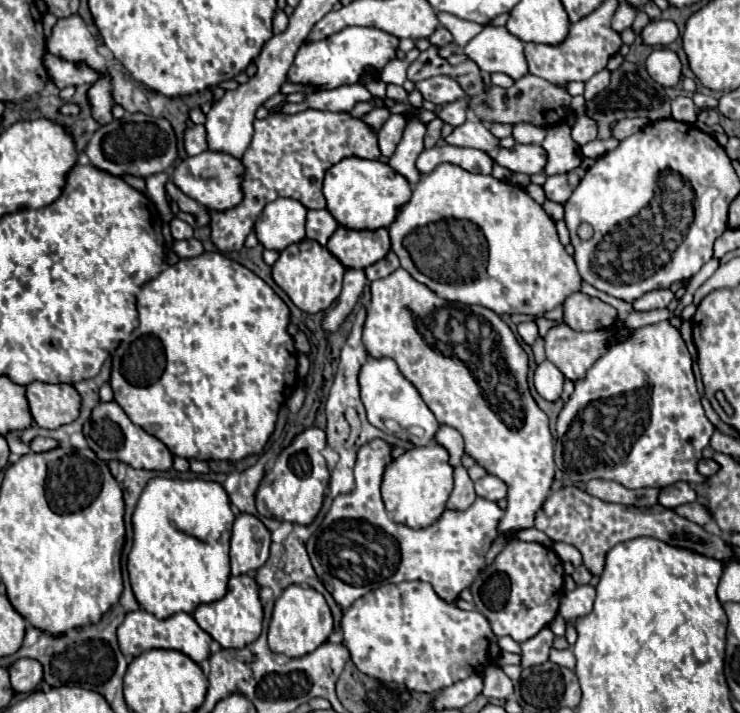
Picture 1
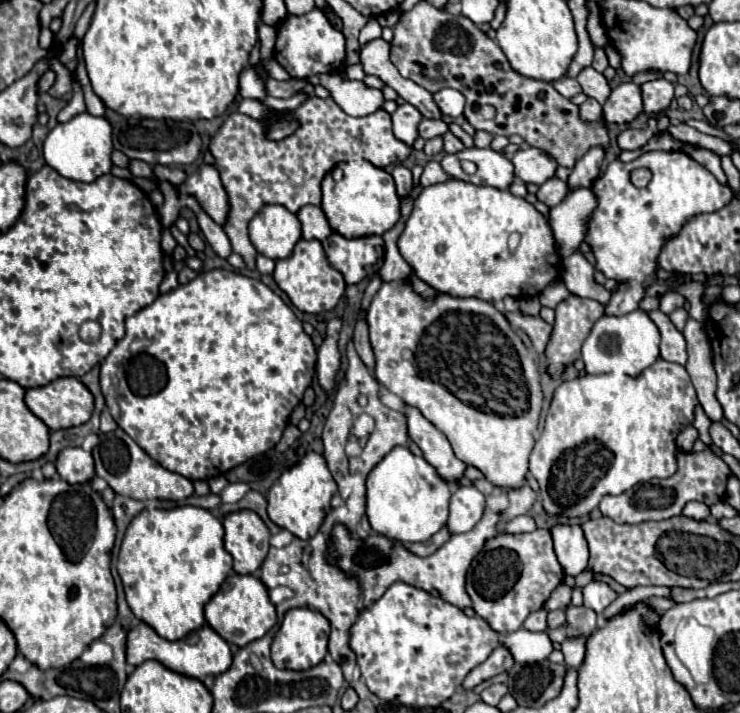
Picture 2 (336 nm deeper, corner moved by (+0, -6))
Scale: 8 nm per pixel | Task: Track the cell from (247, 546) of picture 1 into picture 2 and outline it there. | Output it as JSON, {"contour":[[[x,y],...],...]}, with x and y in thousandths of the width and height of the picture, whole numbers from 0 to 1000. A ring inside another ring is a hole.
{"contour":[[[315,717],[315,719],[304,722],[301,739],[304,739],[304,770],[315,781],[315,798],[323,806],[347,804],[364,773],[366,748],[364,748],[361,736],[350,728],[350,722],[345,722],[345,717]]]}

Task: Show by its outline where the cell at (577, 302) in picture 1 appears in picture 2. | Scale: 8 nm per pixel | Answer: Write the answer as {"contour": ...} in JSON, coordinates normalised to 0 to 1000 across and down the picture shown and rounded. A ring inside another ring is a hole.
{"contour":[[[769,414],[766,419],[761,419],[753,431],[750,431],[750,453],[747,453],[747,467],[745,475],[739,481],[739,492],[736,492],[736,509],[739,509],[739,523],[747,532],[755,532],[764,520],[766,512],[777,509],[785,498],[785,484],[791,478],[791,473],[796,470],[801,453],[815,445],[815,428],[809,422],[801,419],[788,419],[780,414]]]}

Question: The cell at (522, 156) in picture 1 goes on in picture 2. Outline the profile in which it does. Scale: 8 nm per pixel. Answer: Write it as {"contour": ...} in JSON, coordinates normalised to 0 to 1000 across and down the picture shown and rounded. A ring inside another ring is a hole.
{"contour":[[[726,206],[701,209],[693,220],[693,231],[696,231],[696,245],[701,251],[723,259],[731,259],[739,251],[745,251],[753,237],[750,223]]]}

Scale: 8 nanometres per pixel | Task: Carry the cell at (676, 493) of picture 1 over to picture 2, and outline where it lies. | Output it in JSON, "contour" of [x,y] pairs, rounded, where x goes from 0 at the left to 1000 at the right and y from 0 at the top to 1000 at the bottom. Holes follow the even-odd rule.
{"contour":[[[931,703],[928,708],[926,708],[926,714],[923,714],[923,722],[928,722],[928,725],[934,725],[934,728],[947,728],[947,731],[953,731],[953,728],[958,728],[958,711],[953,708],[953,705],[945,705],[945,703]]]}

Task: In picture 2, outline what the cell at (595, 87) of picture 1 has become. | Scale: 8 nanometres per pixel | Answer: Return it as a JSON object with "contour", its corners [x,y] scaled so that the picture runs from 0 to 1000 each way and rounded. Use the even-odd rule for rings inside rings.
{"contour":[[[793,139],[782,150],[782,161],[791,173],[815,173],[815,150],[804,139]]]}

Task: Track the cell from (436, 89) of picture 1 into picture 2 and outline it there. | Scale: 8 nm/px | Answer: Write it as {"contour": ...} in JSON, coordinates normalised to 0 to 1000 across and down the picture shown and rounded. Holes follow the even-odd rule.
{"contour":[[[596,125],[585,136],[588,136],[588,144],[593,147],[593,153],[596,153],[599,161],[612,164],[612,167],[618,167],[618,164],[626,161],[628,136],[620,128],[615,128],[615,125]]]}

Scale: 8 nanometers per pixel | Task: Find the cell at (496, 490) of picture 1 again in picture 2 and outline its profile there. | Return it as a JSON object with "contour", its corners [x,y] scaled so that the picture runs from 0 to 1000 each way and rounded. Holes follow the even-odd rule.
{"contour":[[[618,683],[607,703],[604,742],[609,750],[636,745],[655,717],[655,697],[642,683]]]}

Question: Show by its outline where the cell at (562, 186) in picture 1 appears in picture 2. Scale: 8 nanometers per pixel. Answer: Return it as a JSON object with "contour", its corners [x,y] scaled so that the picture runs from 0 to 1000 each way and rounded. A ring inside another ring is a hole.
{"contour":[[[753,248],[739,251],[726,268],[726,279],[742,290],[750,290],[750,285],[758,285],[761,273],[766,273],[766,257],[761,257]]]}

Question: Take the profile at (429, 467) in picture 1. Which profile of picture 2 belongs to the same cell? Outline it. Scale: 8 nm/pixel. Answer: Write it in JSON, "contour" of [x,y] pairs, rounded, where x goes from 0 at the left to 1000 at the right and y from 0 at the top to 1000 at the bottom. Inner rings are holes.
{"contour":[[[531,627],[496,666],[496,714],[493,722],[507,748],[542,762],[577,759],[588,750],[607,722],[609,683],[572,644],[550,627]]]}

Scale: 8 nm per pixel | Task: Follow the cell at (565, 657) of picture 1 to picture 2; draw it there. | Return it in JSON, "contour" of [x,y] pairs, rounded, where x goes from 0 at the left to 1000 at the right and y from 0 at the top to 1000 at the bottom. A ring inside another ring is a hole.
{"contour":[[[780,891],[780,893],[766,893],[758,902],[758,913],[764,919],[764,933],[766,935],[782,935],[791,924],[791,905],[793,905],[793,891]]]}

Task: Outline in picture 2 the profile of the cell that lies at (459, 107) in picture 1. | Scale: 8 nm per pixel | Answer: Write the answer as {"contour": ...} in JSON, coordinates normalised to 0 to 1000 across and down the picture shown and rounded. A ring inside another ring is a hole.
{"contour":[[[572,167],[566,173],[566,189],[577,198],[577,195],[585,195],[591,189],[599,189],[604,187],[604,173],[601,170],[588,170],[588,167]]]}

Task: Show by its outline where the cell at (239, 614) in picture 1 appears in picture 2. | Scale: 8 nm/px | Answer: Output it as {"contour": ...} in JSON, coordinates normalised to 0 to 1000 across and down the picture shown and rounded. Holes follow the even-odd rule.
{"contour":[[[318,804],[301,815],[296,829],[277,849],[277,868],[307,902],[331,907],[334,902],[353,896],[374,874],[374,860],[364,840],[361,823],[355,823],[347,809]]]}

